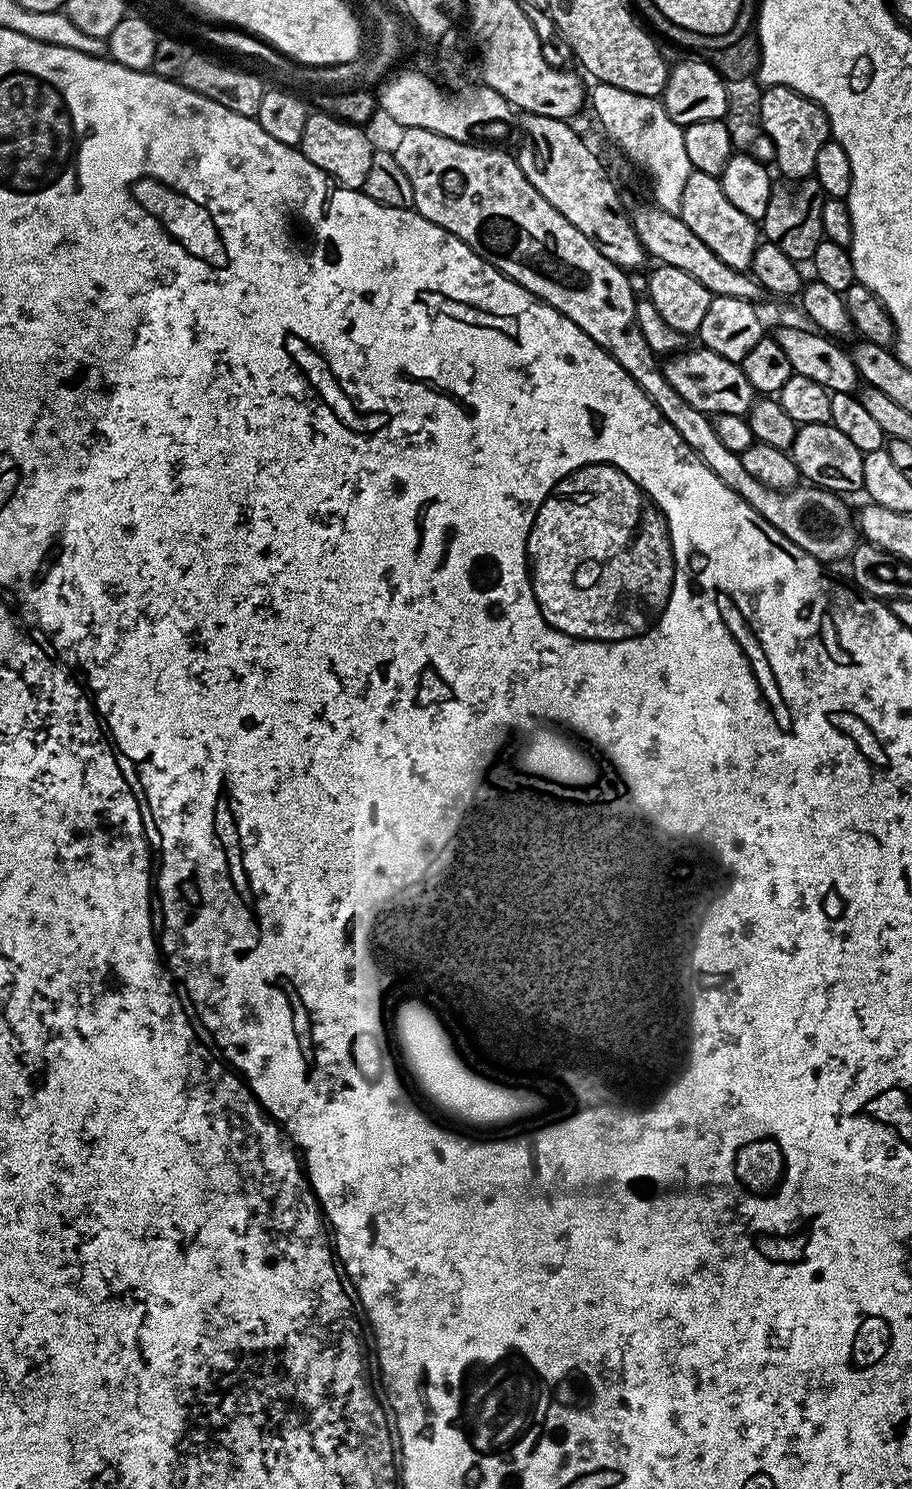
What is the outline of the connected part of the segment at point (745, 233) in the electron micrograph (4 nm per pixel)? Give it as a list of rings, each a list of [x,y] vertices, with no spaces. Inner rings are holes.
[[[693,170],[682,189],[678,215],[694,234],[698,234],[698,238],[702,238],[702,242],[706,242],[706,246],[710,246],[710,250],[714,250],[714,254],[718,254],[718,258],[722,258],[722,262],[726,262],[726,266],[734,266],[739,272],[749,271],[757,245],[762,240],[757,221],[742,214],[742,210],[726,198],[717,177]]]

